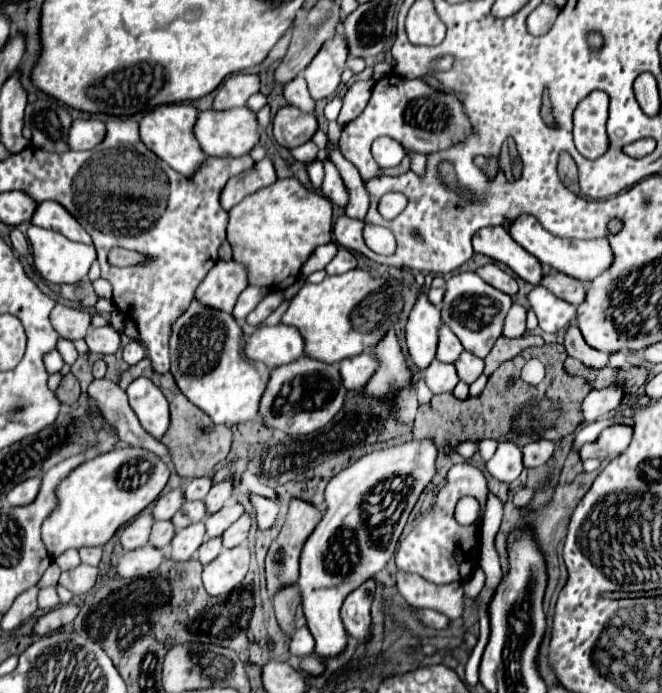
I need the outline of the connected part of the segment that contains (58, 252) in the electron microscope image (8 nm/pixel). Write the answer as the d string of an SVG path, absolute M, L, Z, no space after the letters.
M34 224L28 228L28 240L32 246L36 270L40 272L40 276L44 280L54 282L54 284L76 284L76 282L80 282L82 278L86 278L92 262L96 260L96 248L94 246L72 242L54 230L36 228Z

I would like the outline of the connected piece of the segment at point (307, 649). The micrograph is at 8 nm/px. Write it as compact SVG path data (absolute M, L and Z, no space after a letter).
M306 626L298 628L292 636L292 642L290 642L290 652L294 656L310 656L314 650L314 638L310 636L310 630Z

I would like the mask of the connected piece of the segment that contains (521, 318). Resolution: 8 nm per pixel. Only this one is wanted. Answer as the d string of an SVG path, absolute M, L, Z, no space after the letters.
M514 304L504 320L504 330L502 334L508 338L518 338L526 332L526 308L522 304Z

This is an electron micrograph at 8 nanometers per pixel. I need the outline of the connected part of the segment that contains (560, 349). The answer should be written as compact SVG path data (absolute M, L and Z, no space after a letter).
M544 344L542 348L528 348L522 352L526 360L532 356L546 364L546 378L538 386L530 386L520 380L520 370L524 364L510 360L502 364L490 378L484 392L478 398L468 398L464 402L456 400L452 394L434 396L428 404L418 408L414 420L414 438L432 438L438 446L454 446L456 440L510 440L520 448L534 440L558 442L566 434L572 434L584 420L580 404L592 390L588 380L570 376L564 372L566 350L562 344Z

